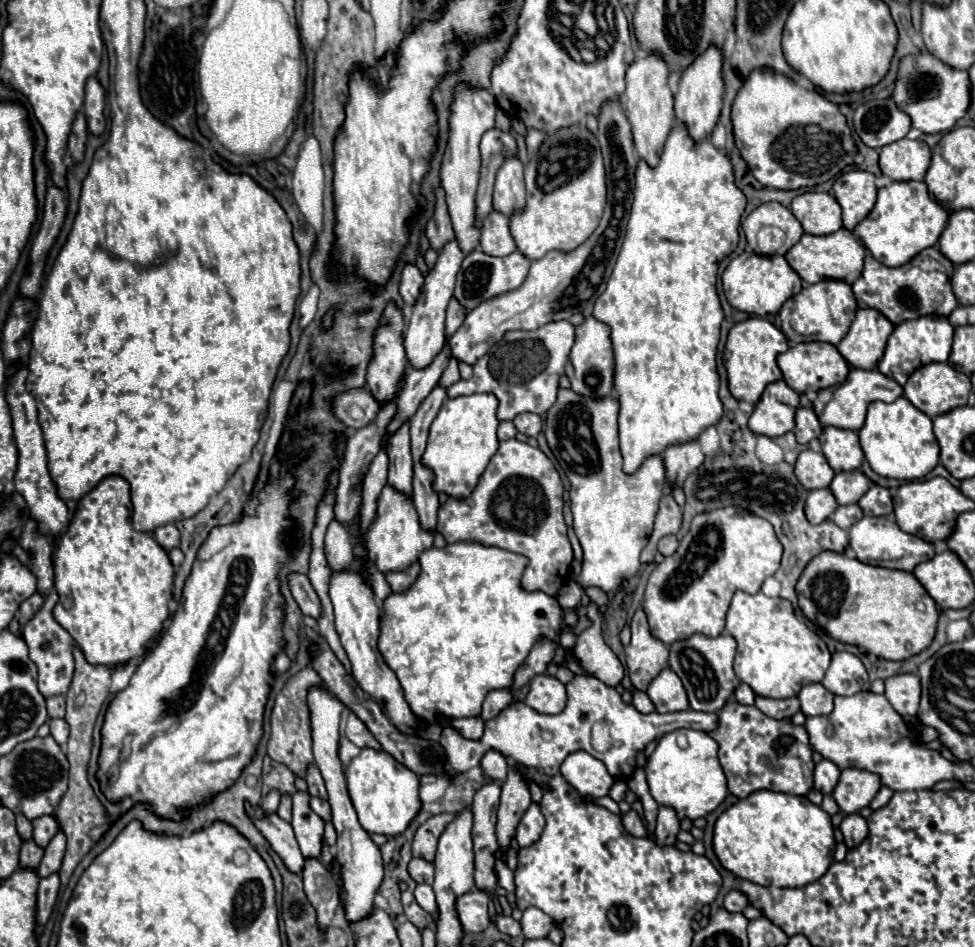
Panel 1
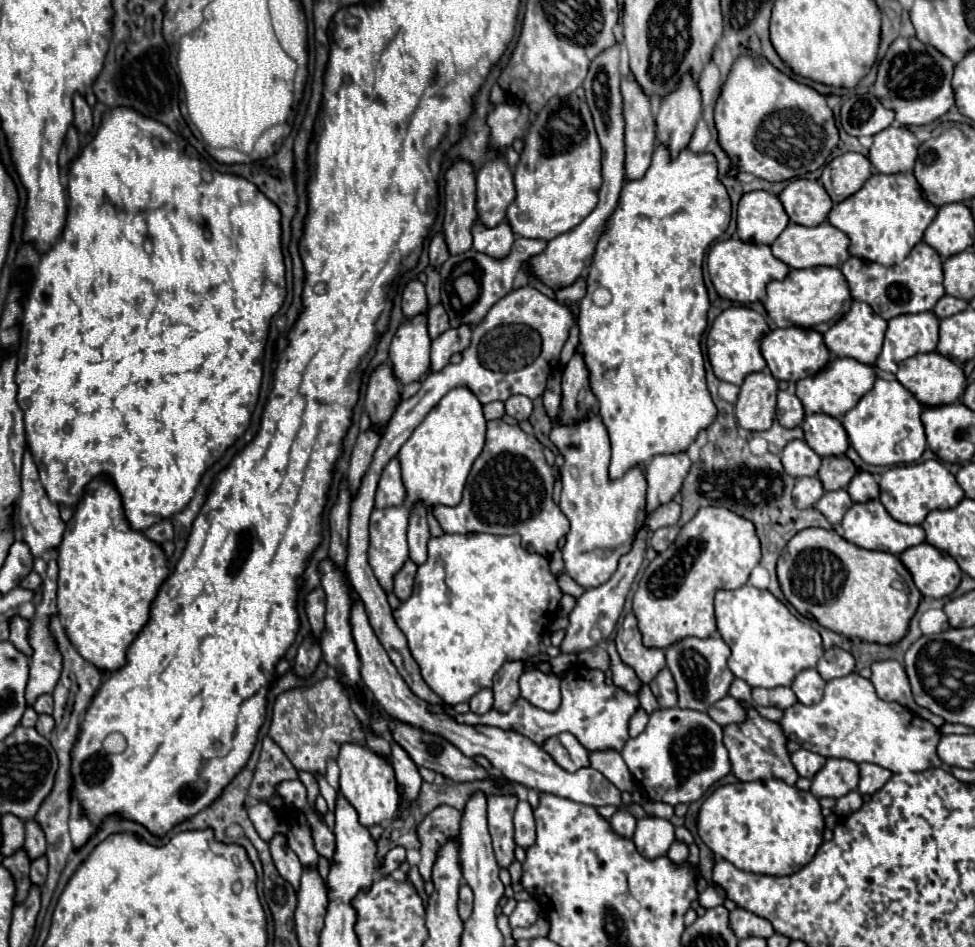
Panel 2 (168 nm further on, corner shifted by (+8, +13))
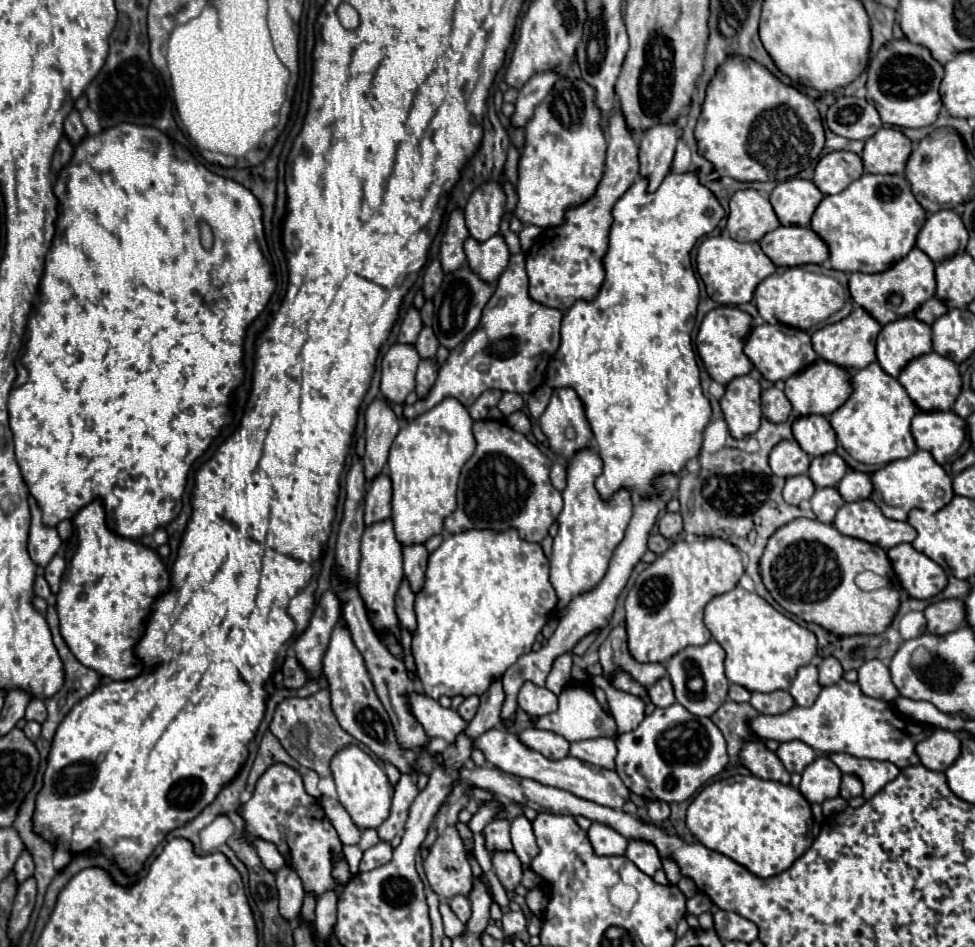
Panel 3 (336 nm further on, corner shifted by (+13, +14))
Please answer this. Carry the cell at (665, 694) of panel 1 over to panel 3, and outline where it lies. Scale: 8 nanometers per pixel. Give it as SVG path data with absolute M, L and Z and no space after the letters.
M667 676L657 680L653 686L649 686L649 698L657 708L667 708L667 706L671 706L675 702L671 682L669 682Z

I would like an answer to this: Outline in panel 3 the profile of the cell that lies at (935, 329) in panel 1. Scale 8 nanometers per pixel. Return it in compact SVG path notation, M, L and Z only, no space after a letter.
M899 318L883 326L877 338L877 364L893 378L917 356L931 352L931 326L917 318Z

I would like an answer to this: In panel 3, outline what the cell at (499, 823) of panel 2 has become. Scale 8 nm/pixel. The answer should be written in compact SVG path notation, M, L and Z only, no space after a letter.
M491 850L493 860L493 872L497 874L499 882L505 886L505 890L513 890L521 882L521 862L513 850Z

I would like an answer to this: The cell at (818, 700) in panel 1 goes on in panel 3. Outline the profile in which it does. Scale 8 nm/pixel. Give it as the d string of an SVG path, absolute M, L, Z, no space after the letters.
M813 664L801 666L789 688L789 694L795 698L795 704L811 706L817 700L819 692L821 692L821 684L817 682L817 668Z

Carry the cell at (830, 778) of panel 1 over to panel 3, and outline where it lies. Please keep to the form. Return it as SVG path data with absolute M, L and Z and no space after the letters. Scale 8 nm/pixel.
M783 742L777 750L777 756L787 768L787 772L797 774L801 774L817 758L815 750L811 750L811 746L807 746L805 742Z

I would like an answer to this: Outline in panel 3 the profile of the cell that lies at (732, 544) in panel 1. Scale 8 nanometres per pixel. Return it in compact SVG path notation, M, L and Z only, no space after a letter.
M711 536L705 542L679 540L657 556L635 580L635 586L625 598L627 610L627 638L631 656L637 662L667 662L671 654L687 646L707 644L711 632L703 624L705 604L723 592L737 586L743 576L741 552L735 544Z

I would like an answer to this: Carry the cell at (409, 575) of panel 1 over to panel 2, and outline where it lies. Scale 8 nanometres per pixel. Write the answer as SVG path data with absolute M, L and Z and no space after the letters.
M408 559L404 567L398 571L398 575L394 577L394 593L398 599L408 599L408 595L412 595L414 575L416 575L416 565Z

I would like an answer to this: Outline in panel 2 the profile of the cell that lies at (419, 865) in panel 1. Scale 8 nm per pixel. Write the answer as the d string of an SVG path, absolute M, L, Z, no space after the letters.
M394 847L392 851L388 851L386 855L384 855L384 861L376 867L378 869L378 873L392 873L392 871L396 871L402 863L406 861L406 849L404 847Z

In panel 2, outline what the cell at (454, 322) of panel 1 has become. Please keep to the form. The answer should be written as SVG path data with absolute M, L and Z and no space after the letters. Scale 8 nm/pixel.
M434 305L428 309L428 335L430 339L440 337L448 329L448 315L442 305Z

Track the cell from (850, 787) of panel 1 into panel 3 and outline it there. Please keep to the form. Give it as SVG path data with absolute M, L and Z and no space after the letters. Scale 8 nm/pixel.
M819 756L815 762L811 762L811 766L807 766L807 770L803 770L799 790L811 804L821 804L827 798L839 796L841 778L843 774L835 762L831 762L827 756Z

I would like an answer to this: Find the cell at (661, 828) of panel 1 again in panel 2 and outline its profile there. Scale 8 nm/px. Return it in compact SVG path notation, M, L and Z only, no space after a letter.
M644 817L636 825L636 833L632 837L636 843L636 849L646 859L658 859L660 855L666 855L672 841L674 841L674 827L666 819L658 817Z

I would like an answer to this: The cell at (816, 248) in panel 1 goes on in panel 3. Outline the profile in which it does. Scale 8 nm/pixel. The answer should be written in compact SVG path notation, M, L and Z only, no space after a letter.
M779 226L759 240L761 250L775 266L803 266L823 264L829 260L829 246L825 240L803 226Z

